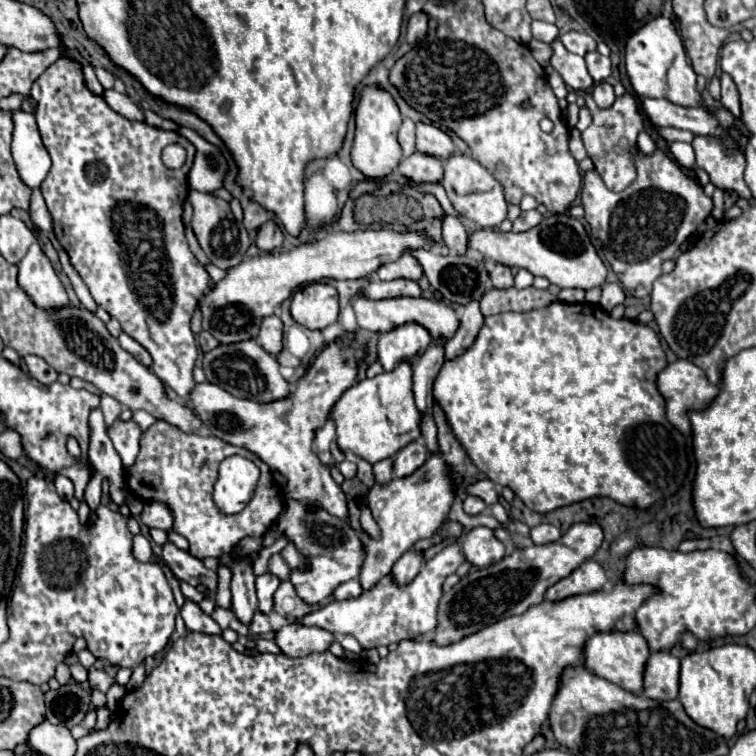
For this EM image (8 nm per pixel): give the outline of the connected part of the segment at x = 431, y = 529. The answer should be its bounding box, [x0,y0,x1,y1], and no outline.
[358,453,454,589]

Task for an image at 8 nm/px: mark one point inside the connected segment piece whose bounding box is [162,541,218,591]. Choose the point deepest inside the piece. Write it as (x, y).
(186, 568)

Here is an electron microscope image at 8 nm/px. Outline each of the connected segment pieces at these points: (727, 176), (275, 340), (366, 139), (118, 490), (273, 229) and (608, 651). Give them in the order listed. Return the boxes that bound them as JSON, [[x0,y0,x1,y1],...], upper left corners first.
[[692,135,752,199],[258,317,282,355],[350,85,402,179],[84,409,128,525],[256,221,282,251],[582,629,650,693]]

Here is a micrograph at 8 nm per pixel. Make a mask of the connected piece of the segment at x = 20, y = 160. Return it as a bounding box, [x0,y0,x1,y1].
[12,111,50,189]

